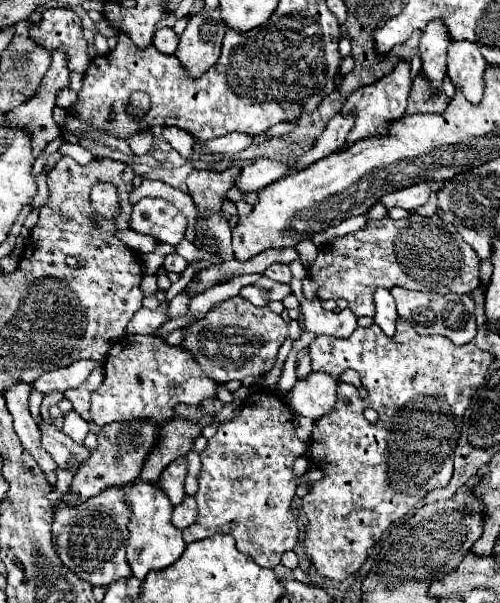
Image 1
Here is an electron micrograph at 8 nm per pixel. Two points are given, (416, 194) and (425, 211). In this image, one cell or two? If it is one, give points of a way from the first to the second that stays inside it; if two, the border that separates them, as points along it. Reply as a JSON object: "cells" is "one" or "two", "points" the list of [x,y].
{"cells":"two","points":[[415,212],[415,210],[418,207],[423,206],[428,201],[430,194],[432,192],[436,193]]}

